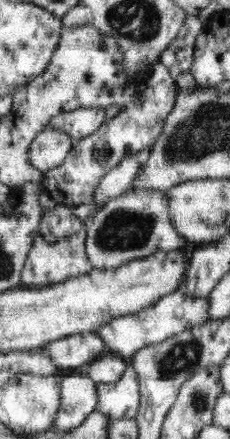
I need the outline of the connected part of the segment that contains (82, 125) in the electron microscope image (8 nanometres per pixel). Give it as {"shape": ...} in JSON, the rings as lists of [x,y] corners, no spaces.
{"shape":[[[101,107],[81,108],[58,114],[51,119],[49,129],[57,129],[73,141],[79,141],[98,131],[105,121],[106,109]]]}

